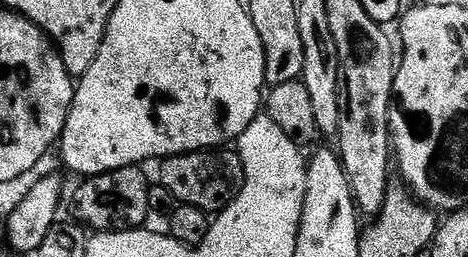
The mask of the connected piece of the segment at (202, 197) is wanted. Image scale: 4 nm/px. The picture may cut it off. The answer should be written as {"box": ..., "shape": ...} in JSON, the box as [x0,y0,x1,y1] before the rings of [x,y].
{"box":[158,148,245,216],"shape":[[[231,148],[214,150],[194,150],[188,154],[174,154],[171,158],[162,159],[158,163],[158,185],[163,186],[171,194],[176,203],[193,205],[208,216],[214,216],[224,210],[241,192],[245,172],[238,153]]]}

